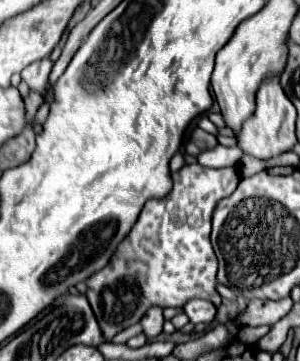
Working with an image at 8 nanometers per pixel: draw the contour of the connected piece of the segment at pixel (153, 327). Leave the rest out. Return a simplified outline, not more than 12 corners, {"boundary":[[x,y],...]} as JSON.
{"boundary":[[151,307],[141,319],[147,339],[163,331],[163,307]]}

